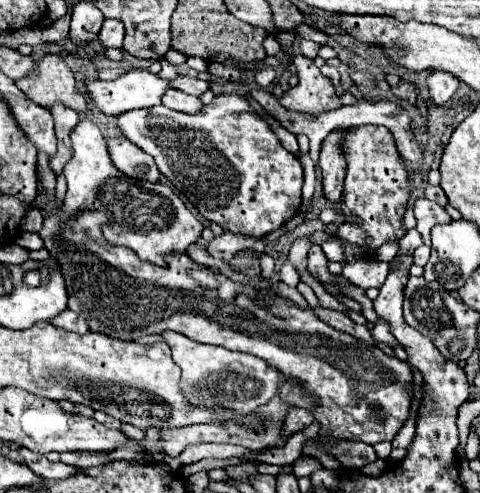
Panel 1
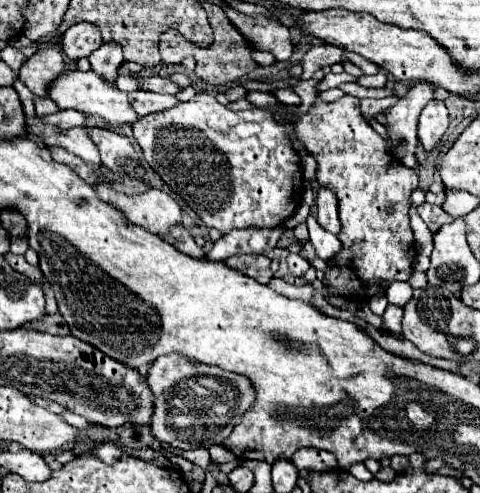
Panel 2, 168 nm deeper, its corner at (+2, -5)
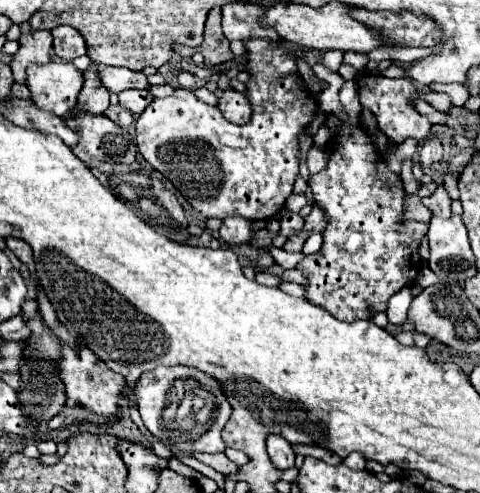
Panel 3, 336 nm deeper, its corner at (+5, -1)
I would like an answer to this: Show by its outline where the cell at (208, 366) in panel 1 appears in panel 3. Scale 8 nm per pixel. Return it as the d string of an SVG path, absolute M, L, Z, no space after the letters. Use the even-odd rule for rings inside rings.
M158 366L140 376L136 388L138 410L144 426L158 440L170 444L178 452L224 452L226 444L222 442L222 428L228 422L232 410L226 402L218 382L200 370L188 366Z

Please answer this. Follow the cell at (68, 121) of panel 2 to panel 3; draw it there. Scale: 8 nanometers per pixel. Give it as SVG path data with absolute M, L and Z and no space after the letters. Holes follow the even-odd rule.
M90 64L90 68L86 70L86 76L84 76L84 88L78 96L76 110L90 110L92 114L102 114L110 106L108 98L110 98L110 94L98 78L96 64Z

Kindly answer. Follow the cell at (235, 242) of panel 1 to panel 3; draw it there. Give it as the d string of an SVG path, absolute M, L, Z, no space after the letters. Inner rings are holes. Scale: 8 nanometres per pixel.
M228 216L228 218L224 218L218 232L220 232L220 238L226 244L244 244L244 242L250 242L250 238L252 238L250 222L246 222L240 216Z

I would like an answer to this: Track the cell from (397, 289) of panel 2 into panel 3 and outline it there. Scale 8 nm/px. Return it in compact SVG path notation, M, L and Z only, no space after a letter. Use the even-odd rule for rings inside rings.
M404 288L404 290L400 290L398 294L394 294L394 296L390 298L390 302L388 302L388 310L386 310L390 324L394 324L394 326L402 326L402 324L406 322L410 302L412 302L410 288Z

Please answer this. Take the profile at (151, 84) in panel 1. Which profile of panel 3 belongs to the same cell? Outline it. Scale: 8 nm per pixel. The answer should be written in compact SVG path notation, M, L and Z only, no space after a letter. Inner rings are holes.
M50 62L46 66L30 64L26 86L32 102L46 112L66 116L82 90L82 72L72 62Z

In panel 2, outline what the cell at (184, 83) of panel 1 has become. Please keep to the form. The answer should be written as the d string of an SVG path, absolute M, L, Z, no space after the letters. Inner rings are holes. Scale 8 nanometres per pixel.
M147 76L147 78L139 78L139 80L145 90L159 92L159 94L179 94L183 90L181 86L177 86L175 82L171 82L169 78L163 78L163 76Z

